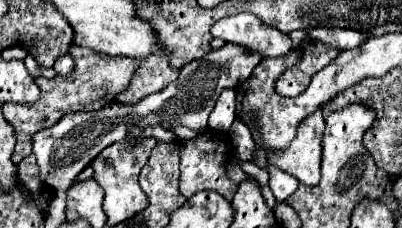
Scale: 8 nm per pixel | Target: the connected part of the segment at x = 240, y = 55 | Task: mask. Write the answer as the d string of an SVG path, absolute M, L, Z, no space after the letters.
M226 42L220 50L210 50L204 58L188 62L176 82L168 84L162 92L142 98L134 106L114 102L98 112L66 114L64 120L60 120L58 124L44 128L36 132L36 136L32 136L32 152L38 160L42 182L54 188L56 196L66 196L68 188L72 186L72 180L88 166L88 162L92 162L92 158L96 158L106 146L124 140L132 126L146 128L158 124L188 126L196 132L204 130L220 92L244 84L244 80L248 80L260 60L262 56L258 52L248 52L248 48L240 48L240 44Z

